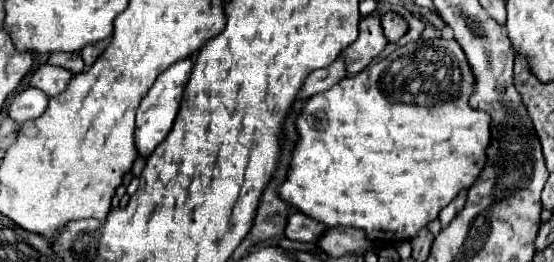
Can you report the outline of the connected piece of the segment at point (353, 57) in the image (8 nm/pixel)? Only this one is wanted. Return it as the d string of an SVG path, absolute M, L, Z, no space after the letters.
M366 16L360 20L360 36L356 42L352 42L344 52L342 58L346 60L346 70L348 74L358 74L364 70L372 58L376 58L384 48L388 40L384 36L380 16Z

